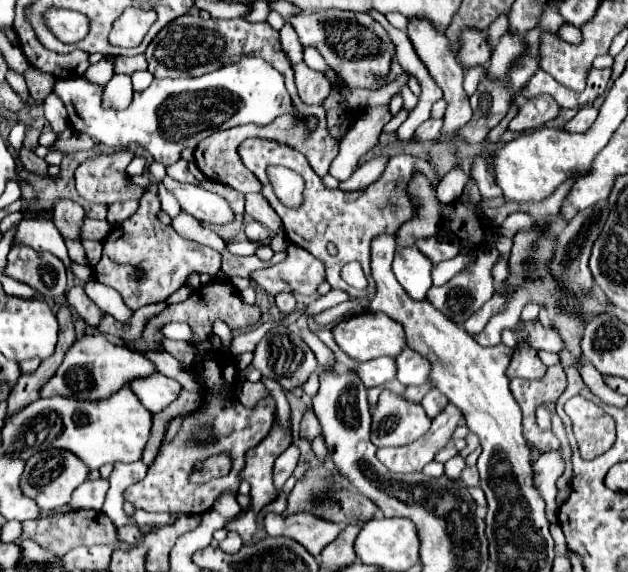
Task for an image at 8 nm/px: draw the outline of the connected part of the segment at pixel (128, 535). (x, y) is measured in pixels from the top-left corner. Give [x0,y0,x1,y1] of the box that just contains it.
[118,526,142,545]

